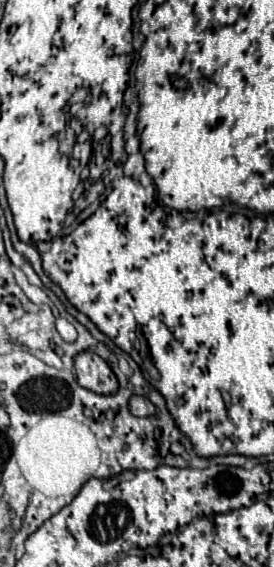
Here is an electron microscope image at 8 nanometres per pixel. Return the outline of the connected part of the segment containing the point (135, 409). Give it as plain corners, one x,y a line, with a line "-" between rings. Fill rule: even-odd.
132,396
130,398
130,412
134,416
150,416
150,414
156,414
156,408
146,396

